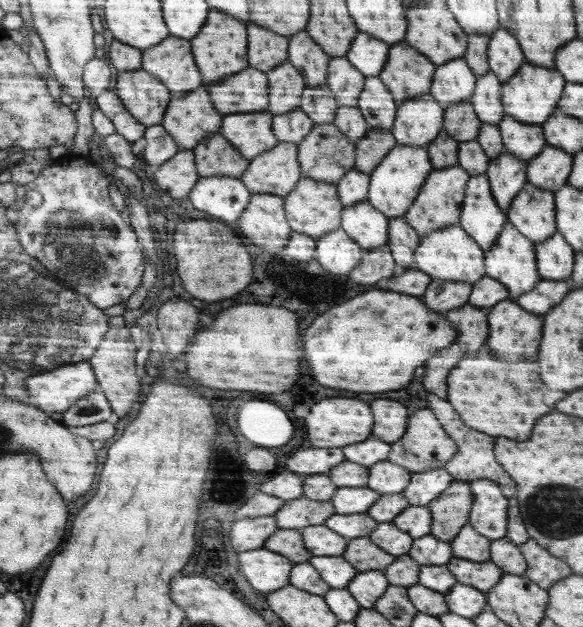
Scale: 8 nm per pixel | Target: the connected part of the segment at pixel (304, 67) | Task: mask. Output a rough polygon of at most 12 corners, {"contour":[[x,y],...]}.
{"contour":[[307,31],[289,37],[289,62],[308,87],[326,84],[330,58]]}

